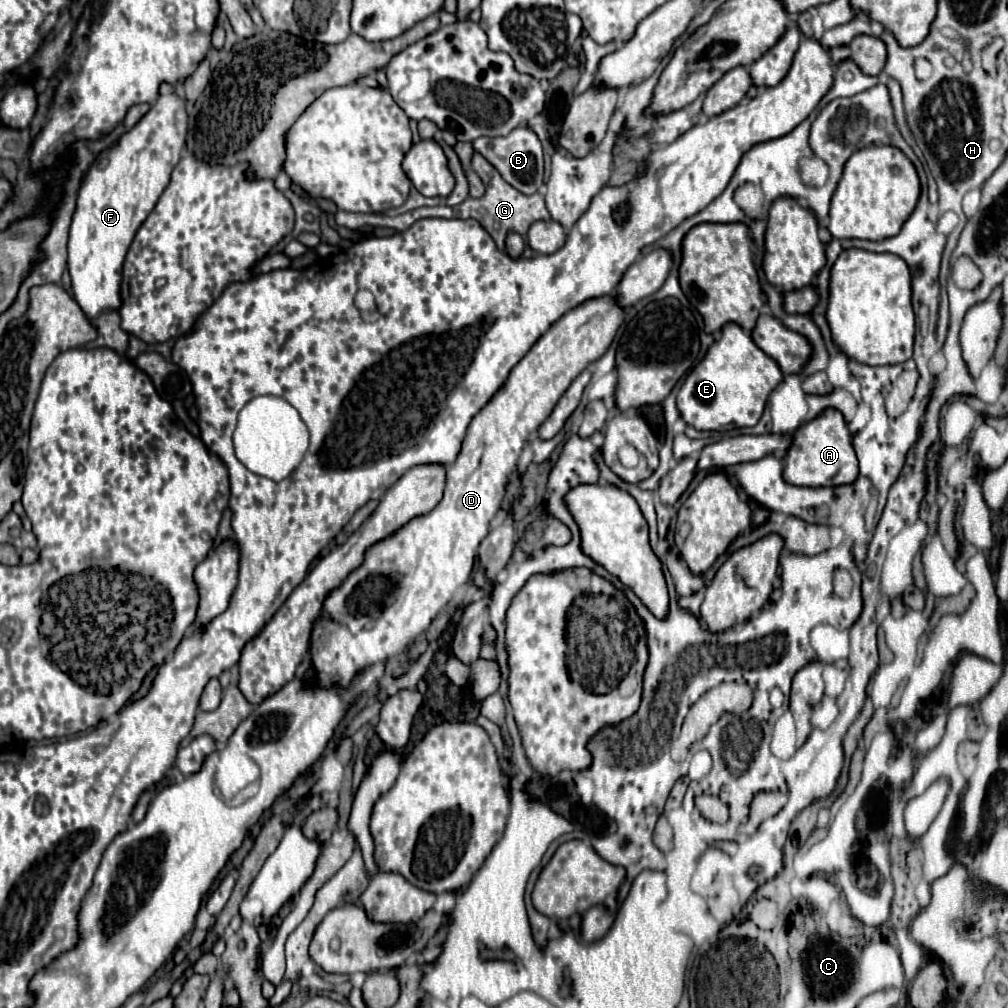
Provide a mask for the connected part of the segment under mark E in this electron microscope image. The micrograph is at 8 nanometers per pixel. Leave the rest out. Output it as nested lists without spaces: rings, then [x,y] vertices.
[[[726,324],[722,328],[722,334],[718,336],[718,340],[710,346],[708,354],[704,356],[704,360],[686,376],[680,392],[678,392],[678,412],[682,416],[682,420],[688,426],[694,426],[696,430],[716,430],[716,432],[724,432],[730,428],[744,428],[744,426],[756,426],[766,400],[770,396],[770,392],[784,380],[782,370],[778,368],[778,364],[766,356],[752,340],[752,336],[742,330],[738,324]]]

